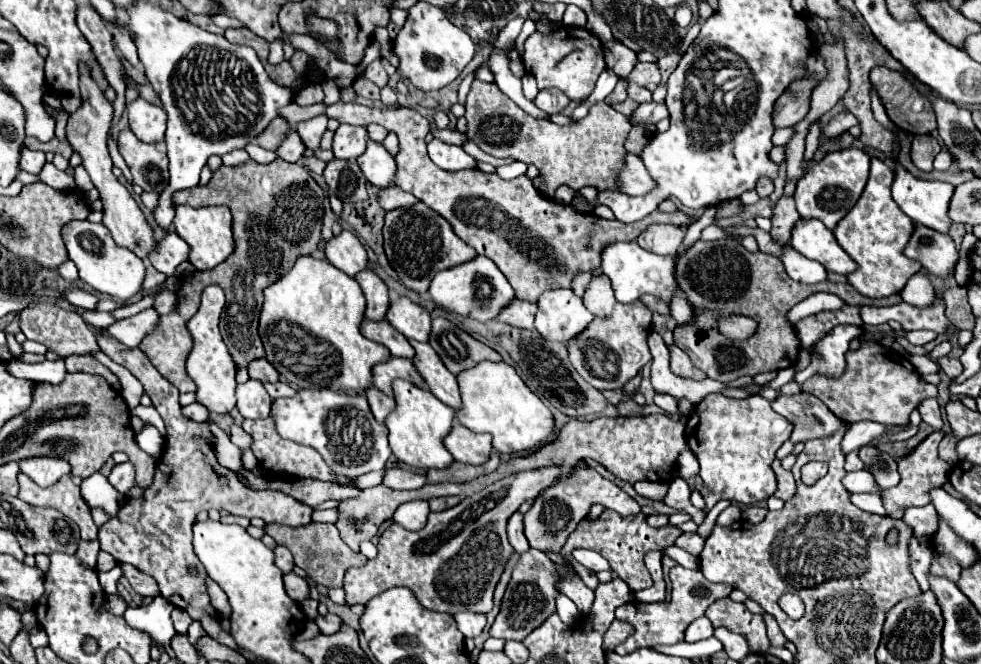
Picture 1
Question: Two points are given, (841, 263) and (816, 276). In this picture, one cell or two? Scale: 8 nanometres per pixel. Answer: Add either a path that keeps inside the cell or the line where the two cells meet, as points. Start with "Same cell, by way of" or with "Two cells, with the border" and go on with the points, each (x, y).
Two cells, with the border (788, 245), (792, 246), (804, 257), (821, 263), (827, 272)

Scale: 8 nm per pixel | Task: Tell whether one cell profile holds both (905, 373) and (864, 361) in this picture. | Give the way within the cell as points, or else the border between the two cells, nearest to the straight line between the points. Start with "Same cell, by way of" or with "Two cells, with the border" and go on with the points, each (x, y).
Same cell, by way of (884, 365)

